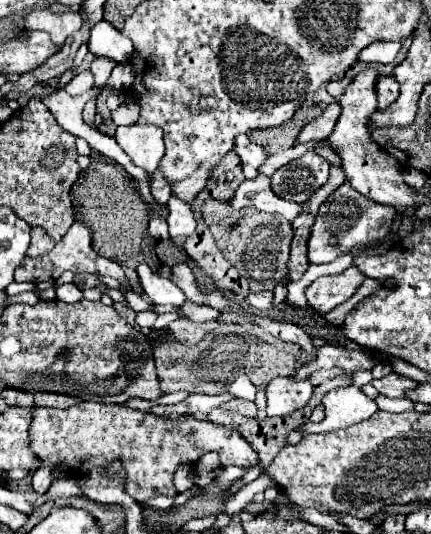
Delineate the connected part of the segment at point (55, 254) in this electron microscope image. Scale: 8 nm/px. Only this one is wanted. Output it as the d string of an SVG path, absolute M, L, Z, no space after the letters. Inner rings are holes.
M74 222L68 234L40 258L26 258L16 268L16 282L44 282L56 280L62 272L92 272L96 274L96 252L90 244L90 230L82 222Z

